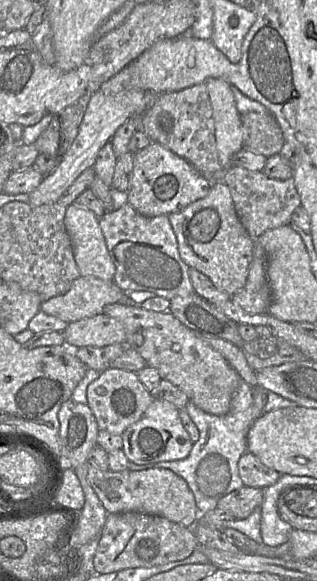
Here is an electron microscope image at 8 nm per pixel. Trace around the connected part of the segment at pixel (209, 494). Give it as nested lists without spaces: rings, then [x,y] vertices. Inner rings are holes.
[[[241,379],[239,386],[233,393],[230,410],[223,416],[204,412],[191,401],[187,403],[185,411],[195,422],[200,437],[198,441],[193,443],[191,452],[185,459],[144,465],[129,462],[129,470],[139,471],[150,467],[171,470],[187,482],[194,494],[201,515],[211,513],[218,508],[218,502],[221,498],[244,486],[238,464],[241,456],[248,450],[246,437],[253,422],[263,413],[294,404],[294,402],[271,391],[268,391],[267,401],[260,399],[257,389]]]

